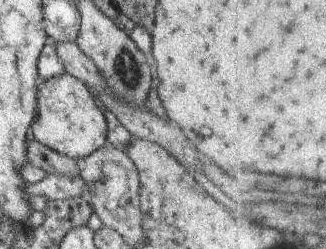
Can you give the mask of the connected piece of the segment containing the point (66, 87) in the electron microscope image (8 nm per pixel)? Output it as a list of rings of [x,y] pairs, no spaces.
[[[65,72],[38,81],[36,84],[36,117],[31,125],[34,140],[49,150],[72,159],[84,159],[103,146],[107,132],[105,118],[87,90],[85,84]]]

